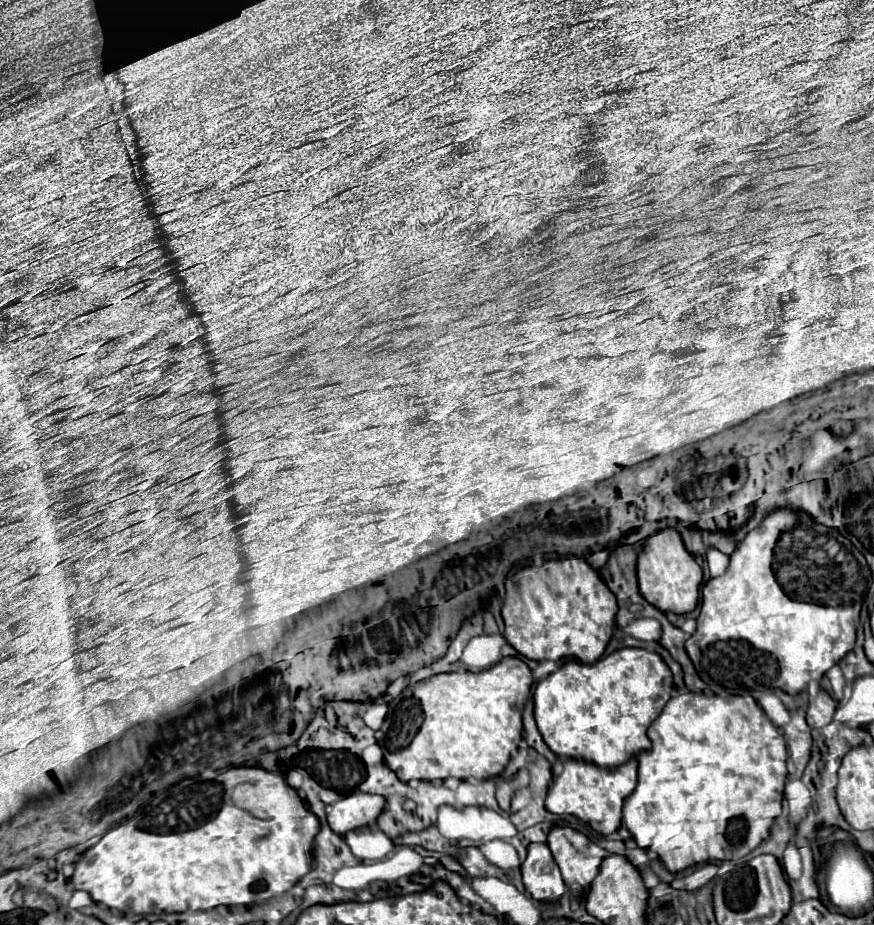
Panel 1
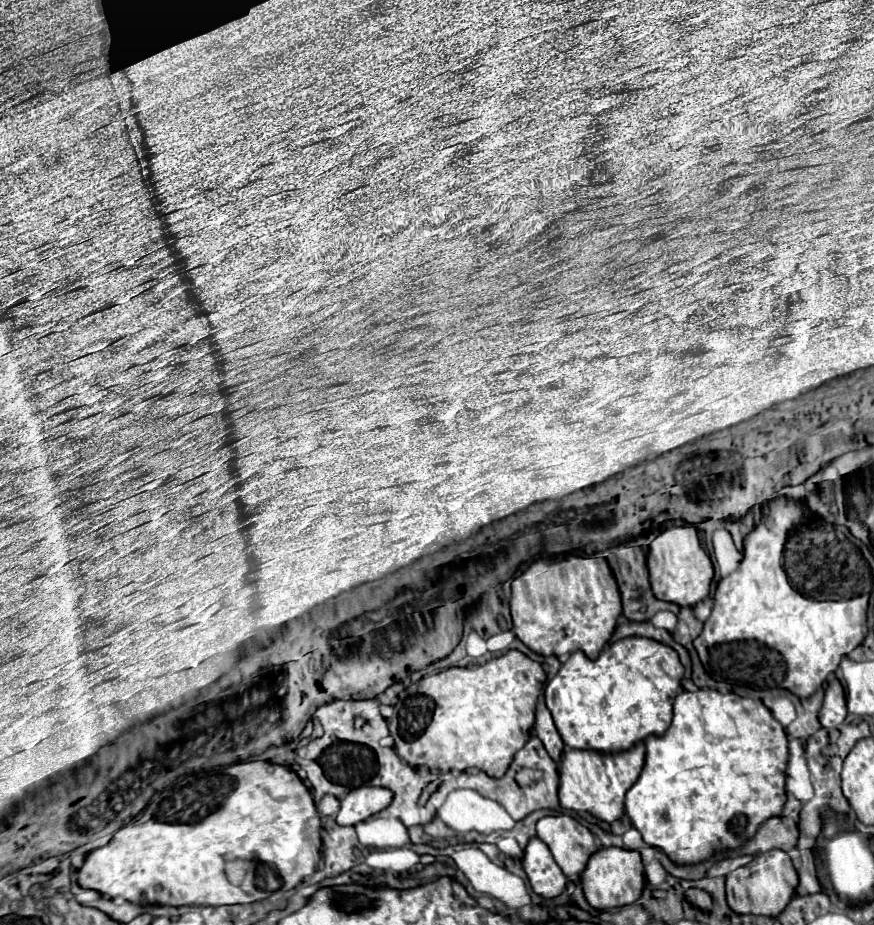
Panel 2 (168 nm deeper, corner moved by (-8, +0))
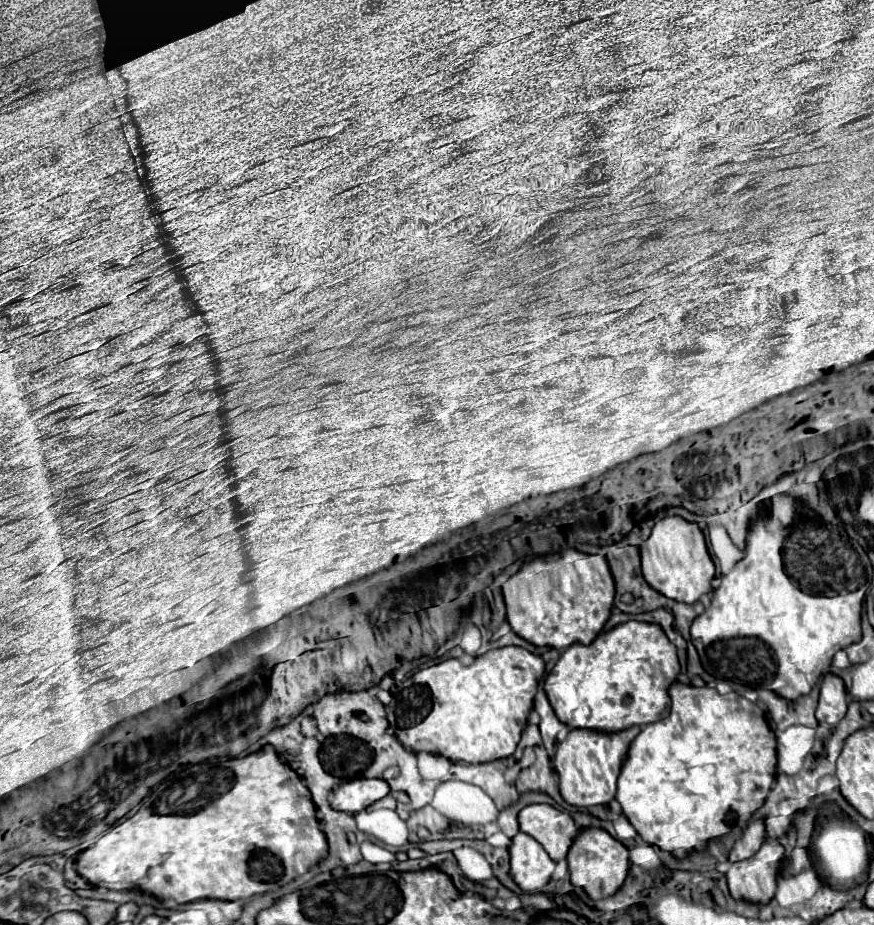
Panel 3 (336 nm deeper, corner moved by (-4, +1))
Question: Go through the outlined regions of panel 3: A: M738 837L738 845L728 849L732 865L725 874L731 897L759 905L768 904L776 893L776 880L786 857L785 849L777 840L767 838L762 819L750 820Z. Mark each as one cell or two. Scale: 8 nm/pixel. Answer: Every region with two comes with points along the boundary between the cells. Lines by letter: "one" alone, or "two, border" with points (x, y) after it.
A: two, border (767, 839), (748, 858), (732, 862)

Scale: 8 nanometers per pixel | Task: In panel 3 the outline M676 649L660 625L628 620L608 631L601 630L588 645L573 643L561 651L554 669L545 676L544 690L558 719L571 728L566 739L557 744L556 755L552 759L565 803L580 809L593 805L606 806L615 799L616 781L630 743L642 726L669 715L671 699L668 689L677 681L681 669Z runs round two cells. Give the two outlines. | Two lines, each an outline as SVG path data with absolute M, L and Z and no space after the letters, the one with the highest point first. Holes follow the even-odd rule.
M637 620L620 622L608 631L601 630L588 645L573 643L561 651L554 669L545 676L544 690L558 719L570 728L611 733L636 725L649 725L669 715L671 699L668 689L677 681L681 669L676 649L656 623Z
M641 726L628 727L623 731L605 732L592 729L570 729L570 733L557 744L552 759L553 769L559 781L559 791L565 803L576 808L593 805L606 806L615 799L618 774L630 743L641 731Z

